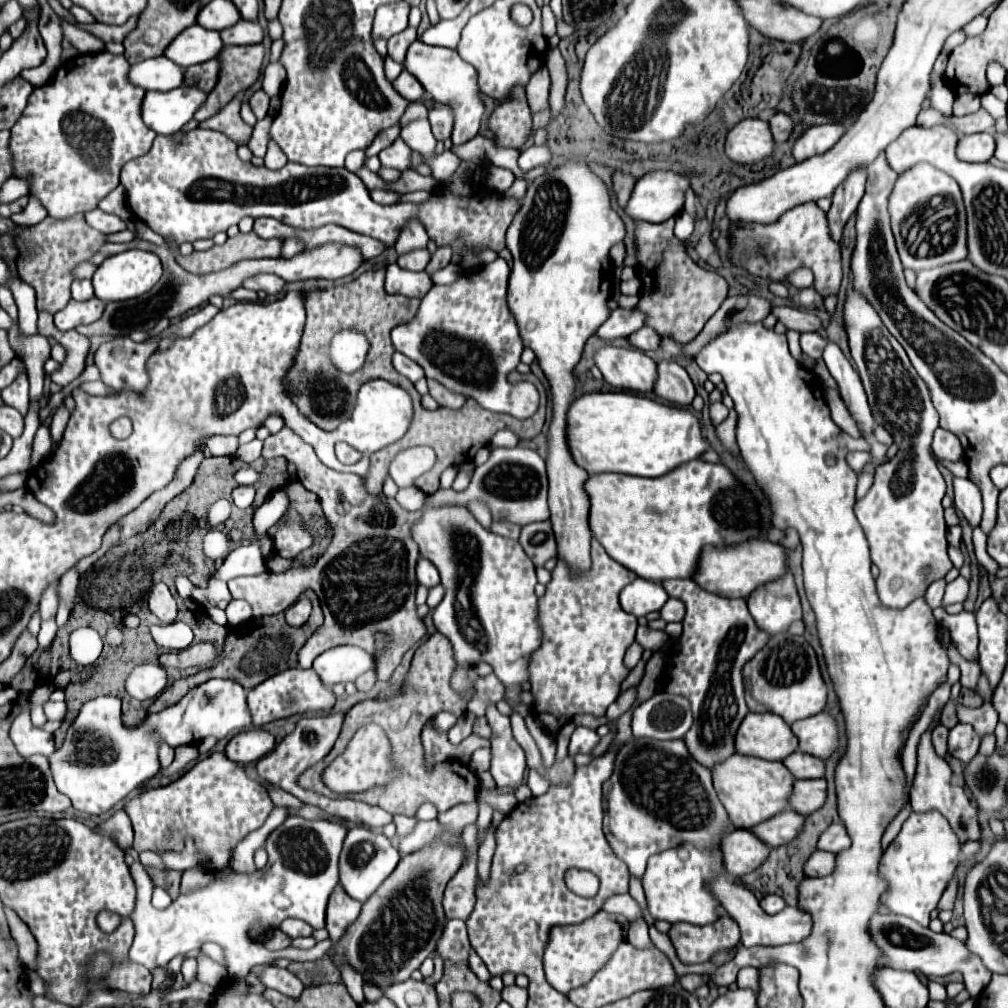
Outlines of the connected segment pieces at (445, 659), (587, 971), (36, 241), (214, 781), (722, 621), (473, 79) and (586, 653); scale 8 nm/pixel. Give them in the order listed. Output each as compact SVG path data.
M442 633L431 635L426 643L422 643L422 657L414 657L412 669L408 673L408 681L404 681L400 687L390 687L390 689L378 693L376 699L356 703L344 717L344 725L342 725L342 731L340 731L340 737L338 737L334 749L320 763L306 769L300 775L298 783L304 789L312 789L326 797L342 797L342 795L336 795L334 791L330 791L322 783L322 771L346 749L348 741L354 737L358 727L362 727L366 723L378 723L386 731L386 735L392 743L392 749L394 749L392 759L400 767L402 775L400 775L400 779L394 779L386 787L374 787L374 789L362 791L362 793L348 793L344 797L350 797L356 801L366 801L370 805L380 805L388 813L400 813L400 815L408 815L408 817L412 817L422 803L432 803L432 805L436 805L438 813L442 813L458 803L476 801L478 777L466 765L462 767L460 763L438 763L438 765L434 765L432 771L424 771L424 751L422 751L422 741L420 741L422 727L432 717L436 717L436 713L442 713L442 711L466 713L468 701L462 699L462 695L458 695L458 691L454 691L450 687L450 677L454 675L456 667L458 667L458 663L454 659L454 649L452 649L450 641Z
M598 911L580 925L558 925L550 931L550 939L544 949L544 973L546 981L560 993L568 993L578 985L590 981L590 977L602 967L602 963L612 955L620 941L626 939L628 921L622 915L610 915Z
M74 215L68 219L52 219L46 217L38 225L18 233L18 249L20 255L16 259L18 275L28 285L36 289L36 305L38 311L56 313L70 301L70 283L72 283L72 269L80 261L88 261L104 243L106 235L92 229L82 215Z
M212 753L206 759L200 759L190 771L186 771L180 779L166 787L144 791L142 795L134 797L130 803L126 803L126 813L130 815L132 827L134 827L134 849L136 851L182 851L184 841L182 835L188 833L194 837L196 847L202 851L202 867L206 871L220 871L228 865L234 847L246 837L250 831L256 831L266 821L268 813L275 807L274 803L266 795L266 789L256 779L250 779L242 767L234 765L226 755Z
M670 579L664 581L662 587L670 597L676 597L686 605L678 651L670 655L666 665L664 691L682 695L690 701L694 725L686 733L684 743L694 761L698 761L706 769L714 769L714 765L724 763L736 753L736 731L742 719L748 715L748 707L744 701L742 667L766 645L768 637L756 627L744 599L726 599L714 595L702 589L692 579Z
M416 41L408 47L406 59L404 59L404 69L408 69L426 89L426 93L438 103L446 105L454 113L454 131L452 131L452 143L462 145L470 139L474 139L480 131L486 105L480 97L480 87L478 87L478 73L476 69L466 63L456 49L448 47L432 47L422 41Z
M592 539L592 565L588 571L572 573L570 565L564 559L558 559L552 571L552 581L546 585L546 595L538 601L538 621L544 635L542 645L532 655L528 665L532 693L536 697L532 713L554 735L558 735L556 731L560 731L560 727L566 725L576 713L604 715L608 705L614 703L620 695L620 683L628 675L628 669L624 667L622 659L626 649L634 643L638 623L634 615L622 611L618 603L618 593L634 579L636 575L620 563L616 563L596 539Z

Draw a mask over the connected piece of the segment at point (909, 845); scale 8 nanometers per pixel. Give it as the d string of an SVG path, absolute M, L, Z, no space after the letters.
M930 811L926 815L912 813L904 821L896 839L888 845L888 849L882 855L880 875L888 887L882 893L880 903L894 915L910 917L922 927L928 927L930 913L932 909L936 909L948 881L954 875L958 855L960 855L958 837L938 811Z

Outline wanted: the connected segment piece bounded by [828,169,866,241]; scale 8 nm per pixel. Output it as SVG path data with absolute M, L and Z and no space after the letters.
M854 171L850 177L836 189L832 197L832 207L828 211L828 225L830 225L830 237L834 241L842 239L842 231L848 223L848 219L856 213L856 207L864 195L864 183L866 183L866 171Z

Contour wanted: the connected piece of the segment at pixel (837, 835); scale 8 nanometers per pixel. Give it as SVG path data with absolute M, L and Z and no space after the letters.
M832 823L820 837L818 841L818 849L822 851L832 851L832 853L840 853L844 849L850 847L850 835L844 827L844 823Z

